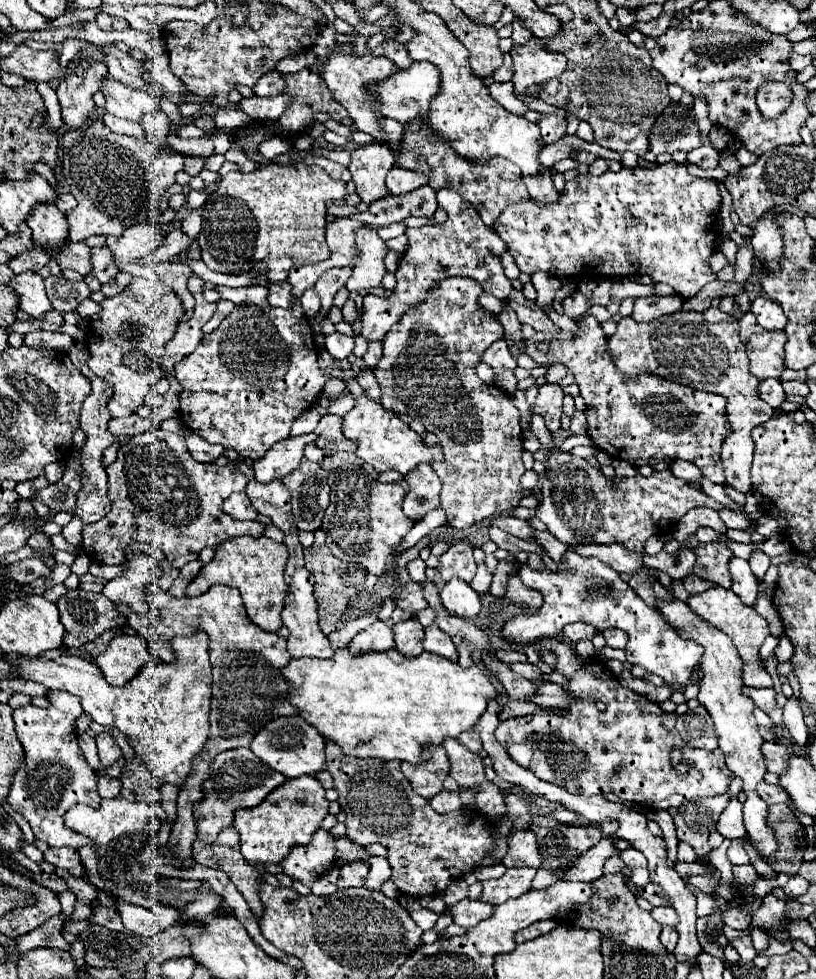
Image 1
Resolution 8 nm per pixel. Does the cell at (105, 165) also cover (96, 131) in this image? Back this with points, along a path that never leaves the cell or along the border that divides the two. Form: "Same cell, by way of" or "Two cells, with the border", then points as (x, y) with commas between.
Same cell, by way of (100, 149)

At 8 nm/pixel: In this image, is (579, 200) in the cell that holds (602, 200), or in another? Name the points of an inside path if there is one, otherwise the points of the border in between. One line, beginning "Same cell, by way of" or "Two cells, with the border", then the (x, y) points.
Same cell, by way of (593, 197)

